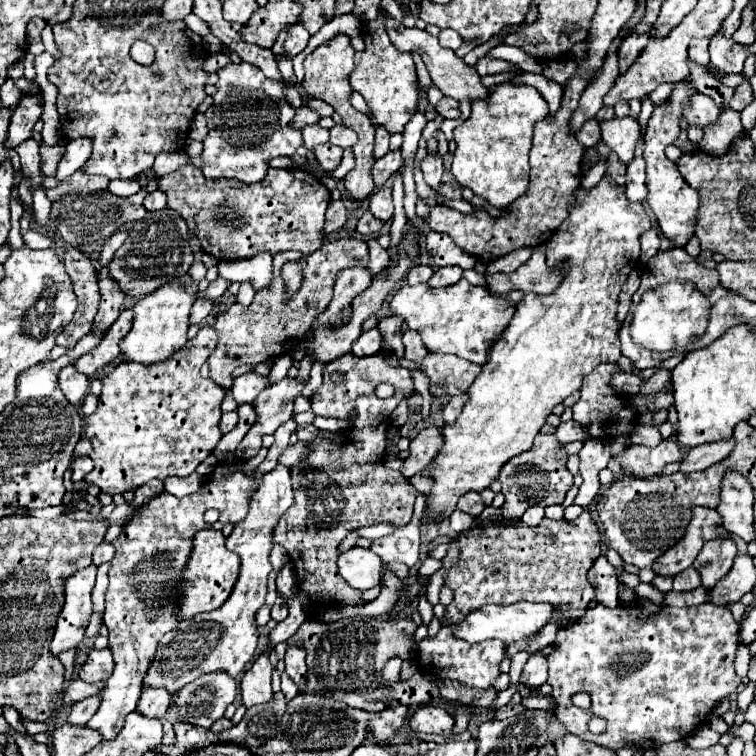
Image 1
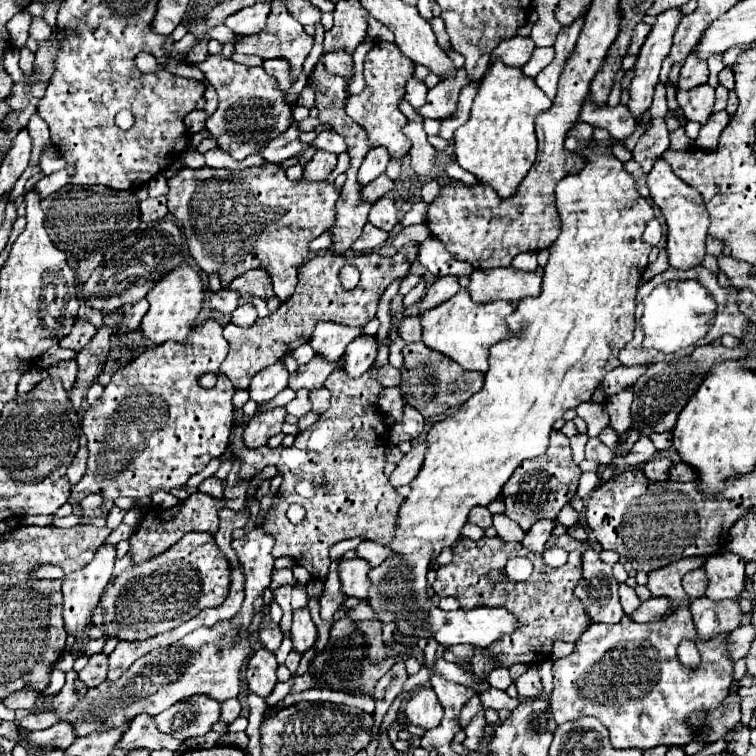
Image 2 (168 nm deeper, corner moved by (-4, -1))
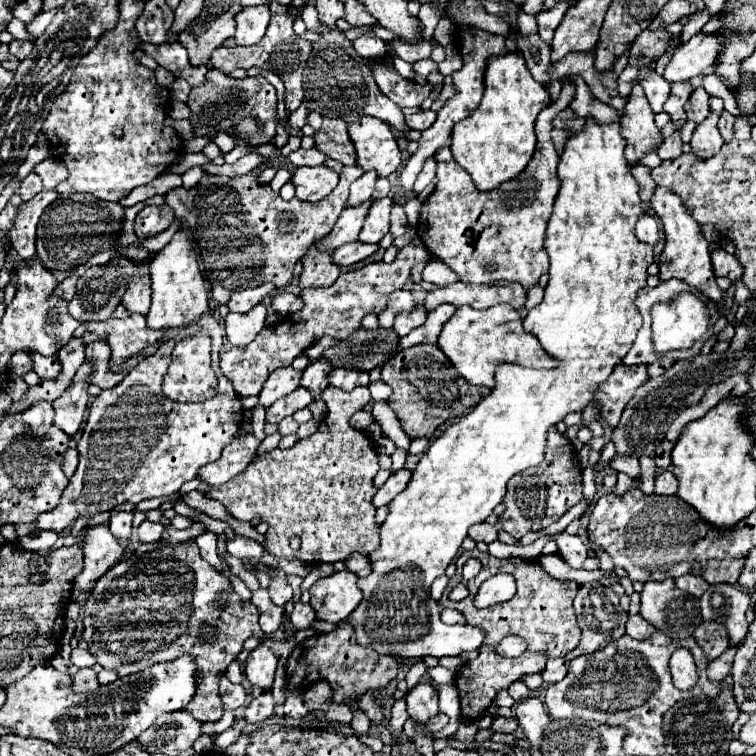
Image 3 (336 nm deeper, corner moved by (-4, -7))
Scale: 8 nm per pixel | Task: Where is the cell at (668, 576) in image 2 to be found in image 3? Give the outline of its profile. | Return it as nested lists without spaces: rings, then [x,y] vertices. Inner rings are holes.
[[[674,579],[666,581],[648,581],[644,583],[644,589],[640,593],[640,615],[652,623],[658,631],[666,633],[670,639],[688,639],[692,637],[694,629],[702,623],[702,615],[698,609],[698,599],[694,595],[682,593],[676,585]]]

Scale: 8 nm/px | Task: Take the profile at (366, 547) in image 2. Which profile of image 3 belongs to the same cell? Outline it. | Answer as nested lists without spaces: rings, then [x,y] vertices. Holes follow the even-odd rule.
[[[354,553],[346,559],[346,571],[354,573],[356,577],[366,577],[370,573],[370,561],[366,555],[360,555],[360,553]]]

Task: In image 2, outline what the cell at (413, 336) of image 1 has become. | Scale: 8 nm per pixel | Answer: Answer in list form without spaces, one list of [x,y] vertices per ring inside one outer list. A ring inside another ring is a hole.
[[[410,315],[404,319],[402,327],[398,329],[398,335],[406,341],[406,343],[420,343],[422,341],[422,327],[420,327],[420,319]]]

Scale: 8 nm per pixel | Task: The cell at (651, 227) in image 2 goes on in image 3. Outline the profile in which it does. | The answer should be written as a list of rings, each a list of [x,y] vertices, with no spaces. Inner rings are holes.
[[[644,213],[640,219],[638,219],[638,225],[636,225],[636,237],[648,245],[656,245],[658,243],[658,225],[654,221],[652,215]]]

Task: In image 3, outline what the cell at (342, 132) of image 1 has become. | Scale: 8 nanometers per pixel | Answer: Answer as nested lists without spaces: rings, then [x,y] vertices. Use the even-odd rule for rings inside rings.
[[[316,147],[314,149],[298,149],[294,151],[288,161],[294,165],[294,167],[314,167],[314,165],[322,165],[326,159],[324,153],[320,153]]]

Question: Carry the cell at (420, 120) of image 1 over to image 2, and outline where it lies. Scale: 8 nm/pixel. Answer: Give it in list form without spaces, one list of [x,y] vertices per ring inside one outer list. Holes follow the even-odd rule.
[[[414,77],[414,79],[410,79],[406,83],[406,95],[404,95],[404,99],[408,99],[408,103],[414,109],[420,109],[424,105],[424,101],[426,101],[426,91],[428,91],[426,85]]]

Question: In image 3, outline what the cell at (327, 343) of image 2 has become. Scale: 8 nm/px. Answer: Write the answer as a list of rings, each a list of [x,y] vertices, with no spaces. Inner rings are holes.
[[[318,359],[316,363],[310,363],[306,369],[304,369],[304,375],[300,379],[300,387],[308,389],[314,399],[320,397],[320,393],[328,387],[328,375],[330,375],[332,367],[326,359]]]

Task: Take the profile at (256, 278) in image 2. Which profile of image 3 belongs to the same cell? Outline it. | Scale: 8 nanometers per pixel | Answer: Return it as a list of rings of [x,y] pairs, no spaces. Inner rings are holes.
[[[276,293],[272,297],[270,307],[272,307],[272,311],[278,311],[282,315],[290,315],[290,313],[296,313],[298,309],[302,309],[302,299],[292,293]]]

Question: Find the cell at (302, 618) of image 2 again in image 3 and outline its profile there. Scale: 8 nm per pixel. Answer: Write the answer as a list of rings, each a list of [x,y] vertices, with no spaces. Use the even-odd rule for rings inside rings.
[[[296,601],[294,607],[292,607],[292,611],[290,611],[290,619],[292,619],[292,623],[294,623],[296,629],[306,629],[316,619],[316,613],[314,613],[314,609],[308,603]]]

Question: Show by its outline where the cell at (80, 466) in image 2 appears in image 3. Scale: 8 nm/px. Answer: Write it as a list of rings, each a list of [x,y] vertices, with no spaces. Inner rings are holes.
[[[68,449],[64,453],[64,459],[62,459],[62,471],[66,473],[66,477],[74,475],[76,465],[78,465],[78,451],[76,449]]]

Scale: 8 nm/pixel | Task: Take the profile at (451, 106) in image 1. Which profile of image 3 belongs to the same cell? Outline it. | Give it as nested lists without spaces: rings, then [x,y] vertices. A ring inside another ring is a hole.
[[[420,111],[420,113],[414,113],[414,115],[406,117],[406,125],[410,129],[416,129],[416,131],[428,129],[434,121],[436,121],[436,113],[434,111]]]

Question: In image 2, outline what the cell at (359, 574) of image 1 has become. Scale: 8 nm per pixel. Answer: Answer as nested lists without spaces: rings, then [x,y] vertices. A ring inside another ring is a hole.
[[[360,557],[354,559],[340,559],[338,563],[338,573],[340,573],[340,583],[342,583],[342,593],[348,597],[358,597],[366,599],[370,591],[370,563],[366,563]]]

